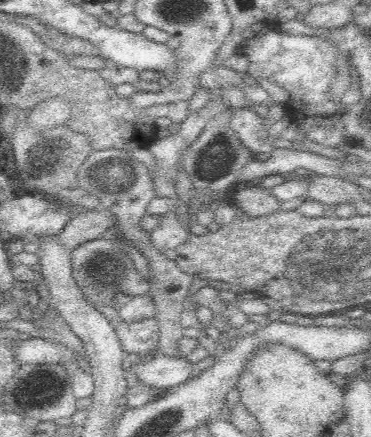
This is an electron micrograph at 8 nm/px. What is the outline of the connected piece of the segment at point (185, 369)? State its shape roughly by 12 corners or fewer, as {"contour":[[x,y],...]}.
{"contour":[[147,356],[137,379],[163,392],[193,376],[186,358]]}

